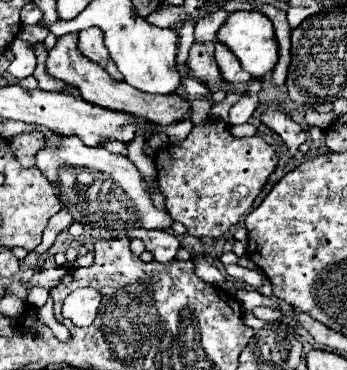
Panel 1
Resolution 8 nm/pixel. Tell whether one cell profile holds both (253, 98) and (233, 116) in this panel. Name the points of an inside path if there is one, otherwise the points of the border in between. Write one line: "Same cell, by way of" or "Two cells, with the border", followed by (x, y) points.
Same cell, by way of (242, 108)

